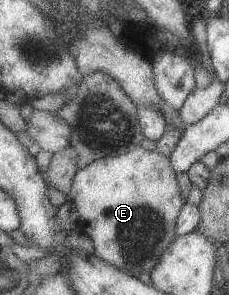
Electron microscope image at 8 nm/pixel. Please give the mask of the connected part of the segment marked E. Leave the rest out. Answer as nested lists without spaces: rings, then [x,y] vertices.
[[[141,147],[98,158],[79,169],[67,197],[93,244],[93,255],[133,277],[152,272],[163,251],[175,241],[177,215],[186,202],[169,159]]]

